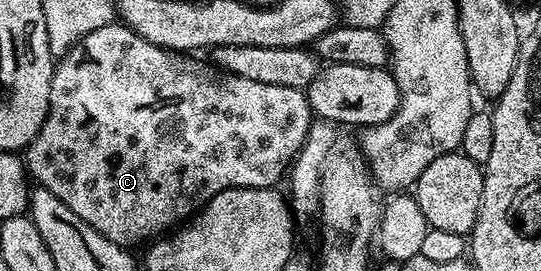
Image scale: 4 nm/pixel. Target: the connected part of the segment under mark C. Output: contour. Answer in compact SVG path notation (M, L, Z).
M111 23L111 24L108 24L108 25L104 25L104 26L100 26L100 27L98 27L98 28L97 28L97 29L96 29L96 30L91 30L91 31L90 31L90 32L89 32L89 33L88 33L88 34L86 34L86 35L85 35L85 36L84 36L84 37L83 37L83 38L81 38L81 40L80 40L80 41L79 41L79 42L78 42L78 43L77 43L77 44L75 44L75 45L73 45L73 46L72 46L72 47L71 47L71 48L70 48L70 49L68 49L68 51L67 51L67 52L66 52L66 53L64 53L64 54L63 54L63 56L61 56L61 57L60 57L60 58L59 58L59 60L57 60L57 61L56 61L56 62L55 62L55 65L54 65L54 68L53 68L53 70L52 70L52 77L51 77L51 78L50 78L50 79L49 79L49 81L48 81L48 114L46 114L46 116L44 116L44 122L43 122L43 123L42 123L42 127L41 127L41 128L40 128L40 129L39 129L39 130L38 130L38 131L37 131L37 133L36 133L36 138L34 138L34 139L33 139L33 141L30 141L30 142L28 142L28 144L27 144L27 146L26 146L26 168L27 168L27 170L28 170L28 172L29 172L29 174L30 174L30 177L31 177L31 180L32 180L32 181L33 181L33 182L35 182L35 184L36 184L36 185L37 185L37 186L39 186L39 188L42 188L42 189L45 189L45 190L46 190L46 191L50 191L50 193L51 193L51 194L52 194L52 195L58 195L58 199L62 199L62 203L66 203L66 207L70 207L70 211L74 211L74 215L78 215L78 219L82 219L82 220L83 220L83 221L85 221L85 222L86 222L86 223L90 223L90 227L94 227L94 231L98 231L98 232L99 232L99 233L101 233L101 234L102 234L102 235L106 235L106 239L110 239L110 240L111 240L111 241L113 241L113 242L114 242L114 243L118 243L118 244L119 244L119 245L122 245L122 246L125 246L125 247L133 247L133 246L132 246L132 245L136 245L136 244L138 244L138 243L139 243L139 241L144 241L144 242L143 242L143 243L148 243L148 242L151 242L151 241L152 241L152 240L153 240L153 239L156 239L156 238L159 238L159 237L160 237L160 236L161 236L161 235L164 235L164 234L167 234L167 233L168 233L168 232L169 232L169 230L171 230L171 229L172 229L172 228L173 228L173 227L176 227L176 226L179 226L179 225L180 225L180 224L181 224L181 222L183 222L183 221L184 221L184 220L185 220L185 219L188 219L188 218L191 218L191 217L192 217L192 216L193 216L193 214L195 214L195 213L196 213L196 212L197 212L197 210L199 210L199 209L200 209L200 208L201 208L201 207L202 207L202 206L204 206L204 204L205 204L205 203L206 203L206 202L208 202L208 200L210 200L210 199L211 199L211 197L213 197L213 196L214 196L214 195L218 195L218 194L219 194L219 193L221 193L221 192L222 192L222 191L226 191L226 190L227 190L227 189L270 189L270 188L273 188L273 186L275 186L275 185L276 185L276 184L277 184L277 182L276 182L276 180L278 180L278 179L279 179L279 177L280 177L280 176L281 176L281 177L280 177L280 180L281 180L281 178L283 178L283 177L284 177L284 176L285 176L285 173L286 173L286 170L287 170L287 169L288 169L288 168L289 168L289 166L291 166L291 164L292 164L292 162L293 162L293 161L295 161L295 160L296 160L296 154L297 154L297 153L299 153L299 151L300 151L300 149L301 149L301 148L302 148L302 146L303 146L303 145L304 145L304 140L306 140L306 138L307 138L307 137L308 137L308 129L309 129L309 128L310 128L310 127L311 127L311 126L312 126L312 123L313 123L313 120L314 120L314 114L313 114L313 112L312 112L312 108L310 108L310 106L309 106L309 105L308 105L308 100L307 100L307 98L306 98L306 93L305 93L305 90L302 90L302 89L295 89L295 88L294 88L294 87L273 87L273 85L272 85L272 84L271 84L271 83L254 83L254 79L242 79L242 78L241 78L241 77L233 77L233 76L231 76L231 75L224 75L224 76L222 76L222 77L223 77L223 78L222 78L222 79L221 79L221 81L219 81L219 79L218 79L218 78L216 78L216 77L207 77L207 75L206 75L206 74L204 74L204 73L203 73L203 71L202 71L202 70L200 70L200 69L195 69L195 67L194 67L194 66L192 66L192 65L191 65L191 63L190 63L190 62L188 62L188 61L187 61L187 59L186 59L186 58L184 58L184 57L187 57L187 56L184 56L184 55L181 55L181 54L180 54L180 53L179 53L179 52L176 52L176 51L173 51L173 50L170 50L170 49L163 49L163 48L162 48L162 47L158 47L158 46L157 46L157 45L155 45L155 44L154 44L154 43L150 43L150 42L149 42L149 41L147 41L147 40L146 40L146 39L142 39L142 35L138 35L138 34L137 34L137 33L136 33L136 32L135 32L135 31L134 31L134 30L133 30L133 29L129 29L129 28L128 28L128 26L127 26L127 25L125 25L125 24L123 24L123 23Z

